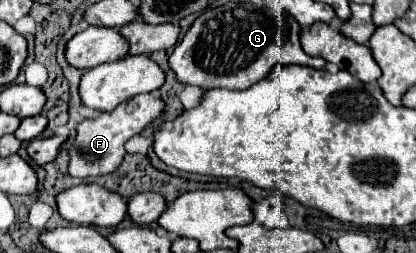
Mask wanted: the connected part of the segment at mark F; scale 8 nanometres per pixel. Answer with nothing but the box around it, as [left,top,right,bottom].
[68,93,164,177]

